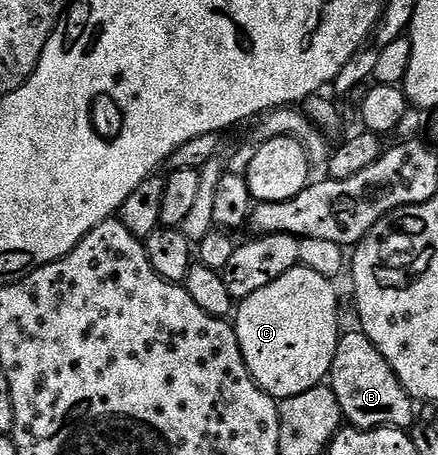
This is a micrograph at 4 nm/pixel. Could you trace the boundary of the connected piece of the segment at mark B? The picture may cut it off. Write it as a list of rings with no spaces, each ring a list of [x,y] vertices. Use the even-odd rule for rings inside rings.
[[[343,332],[338,339],[336,355],[328,378],[330,390],[340,399],[342,416],[356,429],[405,429],[415,424],[416,402],[402,386],[396,371],[388,367],[388,359],[362,332]]]

